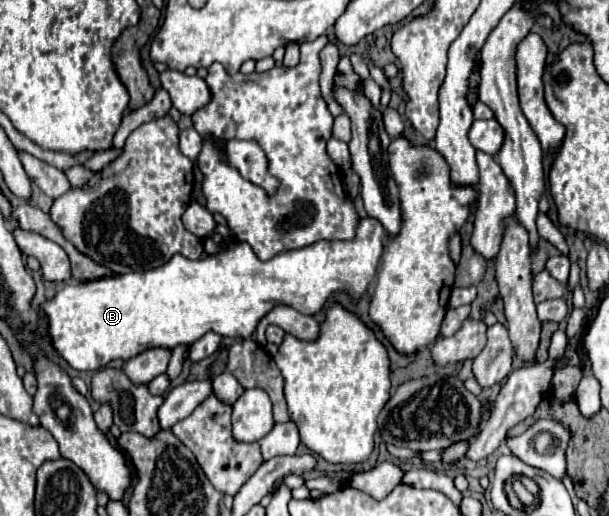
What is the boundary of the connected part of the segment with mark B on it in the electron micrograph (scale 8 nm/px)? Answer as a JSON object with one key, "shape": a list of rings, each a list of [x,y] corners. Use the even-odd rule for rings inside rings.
{"shape":[[[364,218],[356,228],[356,238],[350,242],[320,240],[306,248],[278,254],[266,262],[262,262],[246,242],[234,242],[230,250],[204,260],[188,260],[176,254],[170,262],[154,270],[66,284],[42,308],[50,318],[50,338],[54,348],[76,370],[98,370],[114,358],[134,358],[148,348],[160,346],[172,350],[178,344],[192,344],[208,330],[228,338],[250,338],[260,318],[278,304],[292,306],[302,314],[316,314],[336,290],[346,290],[358,300],[376,274],[382,256],[382,236],[382,224],[374,218]]]}

